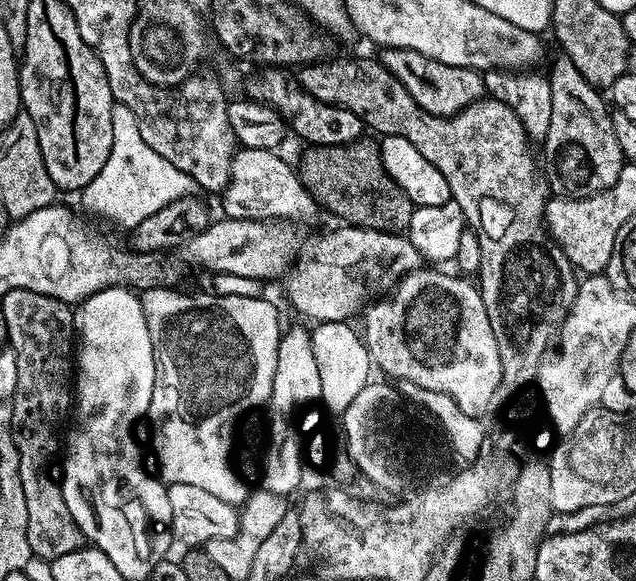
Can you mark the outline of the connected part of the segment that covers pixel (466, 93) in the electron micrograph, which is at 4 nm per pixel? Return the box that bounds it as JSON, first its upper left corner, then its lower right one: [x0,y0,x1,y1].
[381,49,485,117]

